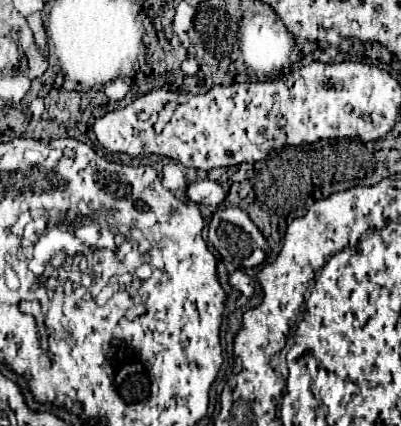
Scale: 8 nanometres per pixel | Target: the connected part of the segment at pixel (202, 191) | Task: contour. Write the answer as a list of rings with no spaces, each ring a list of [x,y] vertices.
[[[211,180],[189,184],[187,196],[195,204],[203,204],[203,206],[221,206],[225,202],[225,190],[221,188],[219,182],[211,182]]]

